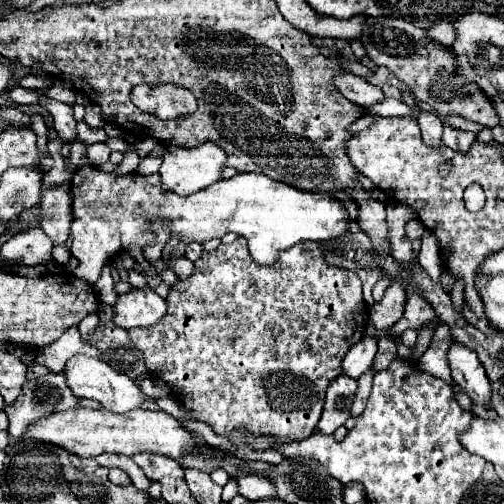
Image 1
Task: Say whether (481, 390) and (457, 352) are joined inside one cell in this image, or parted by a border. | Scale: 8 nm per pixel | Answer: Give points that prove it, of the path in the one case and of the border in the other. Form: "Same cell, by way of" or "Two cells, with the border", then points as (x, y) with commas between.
Same cell, by way of (468, 370)

